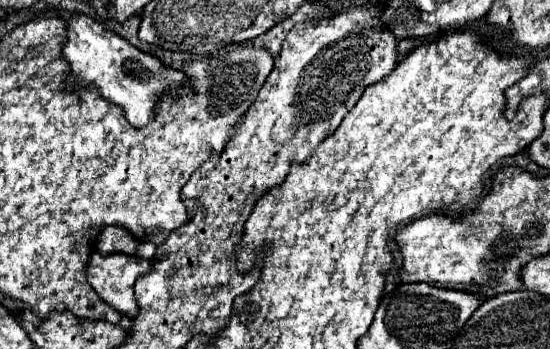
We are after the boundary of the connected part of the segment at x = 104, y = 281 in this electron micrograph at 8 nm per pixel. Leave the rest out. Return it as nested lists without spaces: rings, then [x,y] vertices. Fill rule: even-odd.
[[[92,251],[88,261],[86,277],[94,291],[122,315],[136,317],[138,305],[134,299],[134,281],[140,273],[150,269],[150,261],[132,255],[124,257],[124,253],[110,253],[100,255]]]

